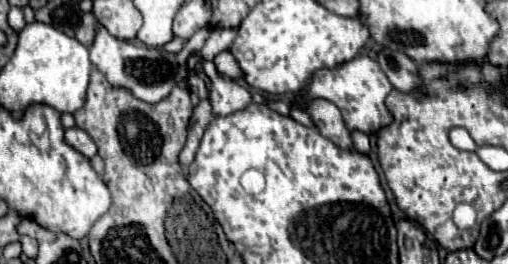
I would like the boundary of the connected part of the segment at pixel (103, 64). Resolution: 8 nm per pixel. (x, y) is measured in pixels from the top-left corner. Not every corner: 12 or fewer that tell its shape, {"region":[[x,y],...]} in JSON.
{"region":[[101,24],[89,48],[107,82],[157,104],[189,78],[187,58],[207,36],[181,52],[135,46]]}

